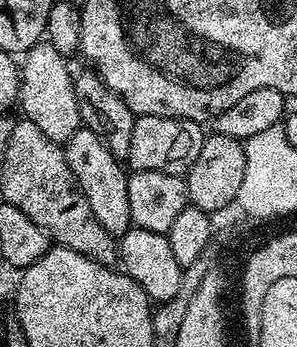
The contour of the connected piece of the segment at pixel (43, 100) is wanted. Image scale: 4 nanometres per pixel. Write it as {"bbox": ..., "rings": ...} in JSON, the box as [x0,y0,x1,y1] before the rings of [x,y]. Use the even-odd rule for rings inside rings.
{"bbox":[18,40,81,142],"rings":[[[42,40],[23,55],[19,63],[20,97],[18,110],[30,124],[35,124],[50,140],[68,142],[74,132],[81,129],[78,100],[74,96],[74,70],[68,67],[69,59],[58,52],[47,40]]]}

